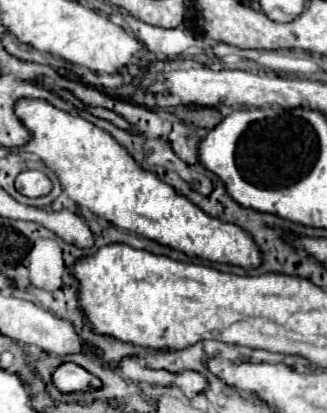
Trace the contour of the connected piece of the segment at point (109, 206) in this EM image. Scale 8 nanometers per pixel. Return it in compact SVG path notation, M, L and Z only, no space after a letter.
M20 100L16 114L32 132L32 140L22 146L22 150L38 154L42 162L58 174L62 190L80 208L88 208L118 228L136 232L188 256L242 268L258 268L264 262L258 244L244 228L202 212L192 200L162 182L154 172L140 168L132 154L102 128L80 116L62 112L44 100Z

